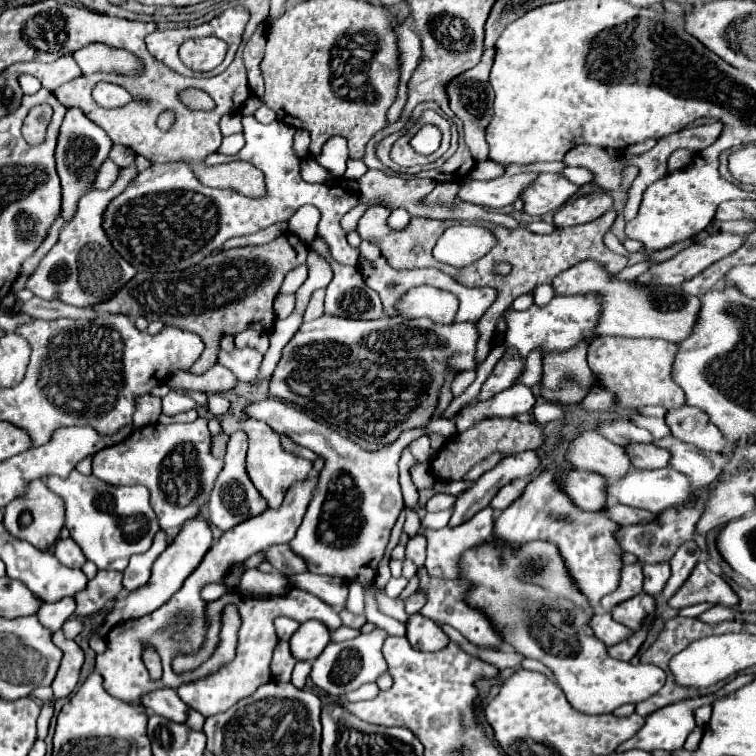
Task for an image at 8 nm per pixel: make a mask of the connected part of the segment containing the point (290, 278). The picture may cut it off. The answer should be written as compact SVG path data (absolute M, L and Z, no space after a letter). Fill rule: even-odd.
M300 265L300 267L292 269L292 271L286 275L286 279L284 279L282 287L280 287L280 293L284 293L284 295L294 295L294 293L298 291L298 287L306 281L306 275L308 275L306 265Z

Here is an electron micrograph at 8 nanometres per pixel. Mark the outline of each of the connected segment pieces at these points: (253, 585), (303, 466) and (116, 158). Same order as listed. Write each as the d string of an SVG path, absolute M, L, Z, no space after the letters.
M248 569L238 585L238 591L248 597L274 597L286 593L286 589L288 589L288 581L276 569L272 569L270 573Z
M226 417L220 421L222 427L222 433L212 437L211 453L216 458L222 459L225 455L227 443L230 439L230 435L238 430L243 430L248 433L248 439L250 439L250 447L248 447L248 457L246 457L246 471L254 483L254 487L262 493L262 497L268 501L268 507L278 507L284 499L284 489L288 489L294 481L302 481L310 475L312 471L312 461L306 461L306 459L300 459L300 457L294 457L290 453L286 453L280 445L280 439L278 439L278 433L272 431L266 423L262 421L254 421L254 419L232 419L232 417Z
M112 145L108 157L114 163L118 163L120 167L126 167L126 165L132 165L134 163L134 151L130 151L128 147L122 147L122 145Z

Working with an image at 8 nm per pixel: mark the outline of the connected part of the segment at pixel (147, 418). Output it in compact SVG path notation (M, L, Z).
M142 395L136 399L136 411L134 411L134 427L146 427L150 423L156 423L162 413L162 399L154 395Z

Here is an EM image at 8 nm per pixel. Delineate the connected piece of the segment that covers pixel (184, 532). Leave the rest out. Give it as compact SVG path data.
M200 513L194 519L188 519L180 527L180 533L172 541L172 545L168 545L168 549L156 559L148 585L140 587L140 589L136 589L136 591L132 591L128 595L124 595L124 597L120 597L116 601L112 613L108 613L104 625L98 629L98 635L104 637L112 627L116 627L116 625L120 625L120 623L124 623L124 621L128 621L132 617L140 617L140 615L152 613L154 609L162 607L174 595L174 591L178 591L178 587L182 587L182 583L186 581L186 577L200 565L200 561L206 555L206 551L210 549L210 545L212 545L212 531L210 531L206 515Z

